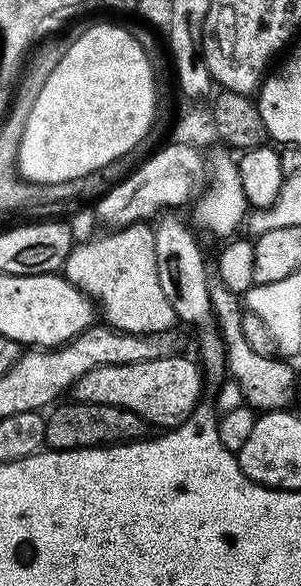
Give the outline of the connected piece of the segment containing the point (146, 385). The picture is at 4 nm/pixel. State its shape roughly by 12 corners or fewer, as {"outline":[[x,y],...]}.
{"outline":[[194,357],[109,364],[75,382],[74,401],[129,408],[152,427],[196,413]]}

